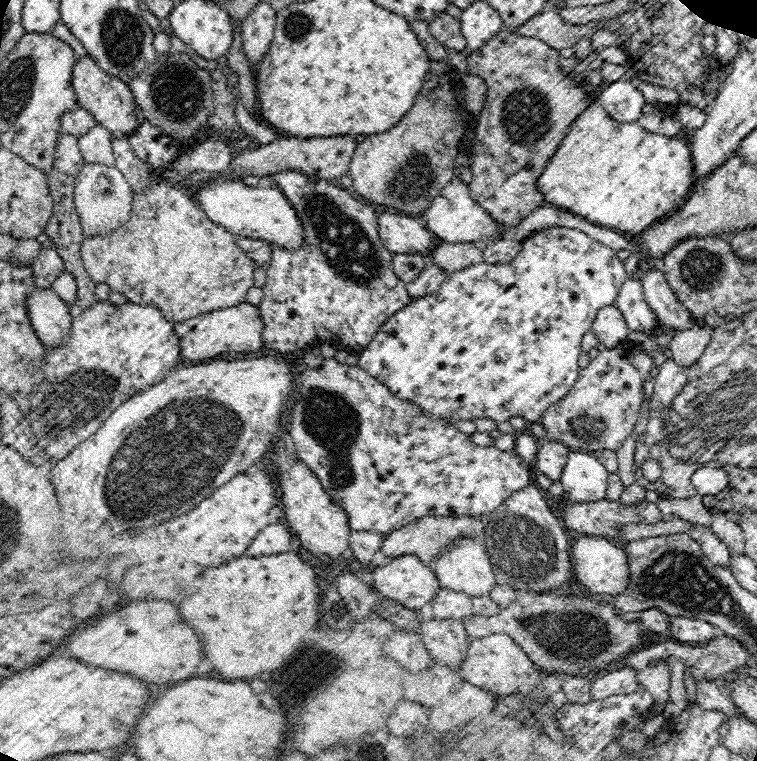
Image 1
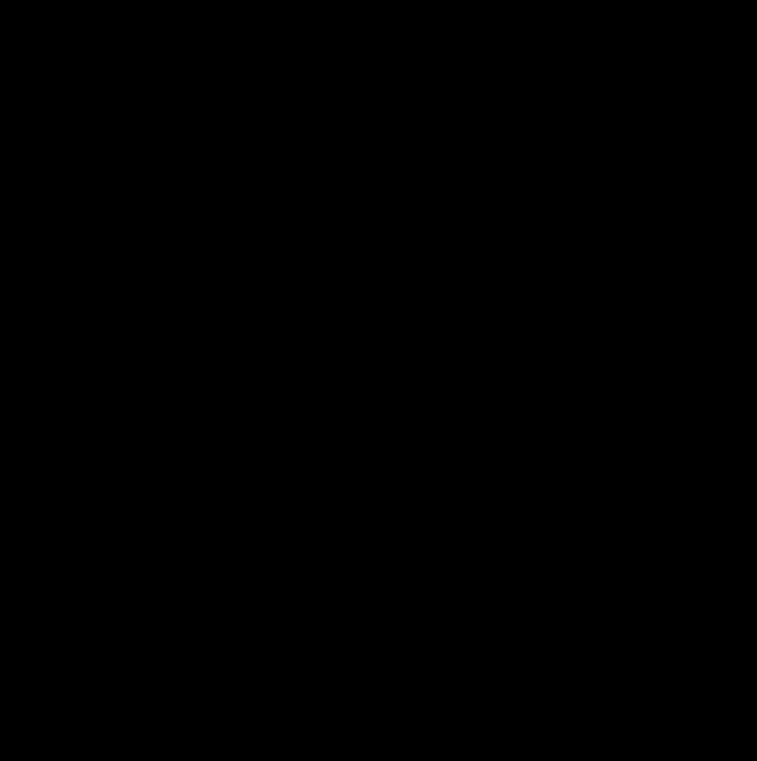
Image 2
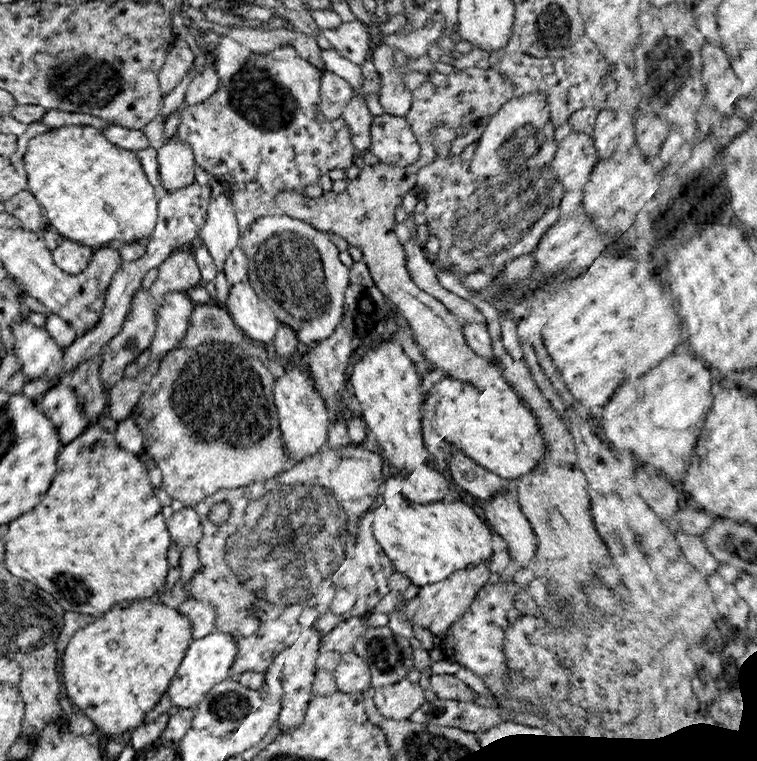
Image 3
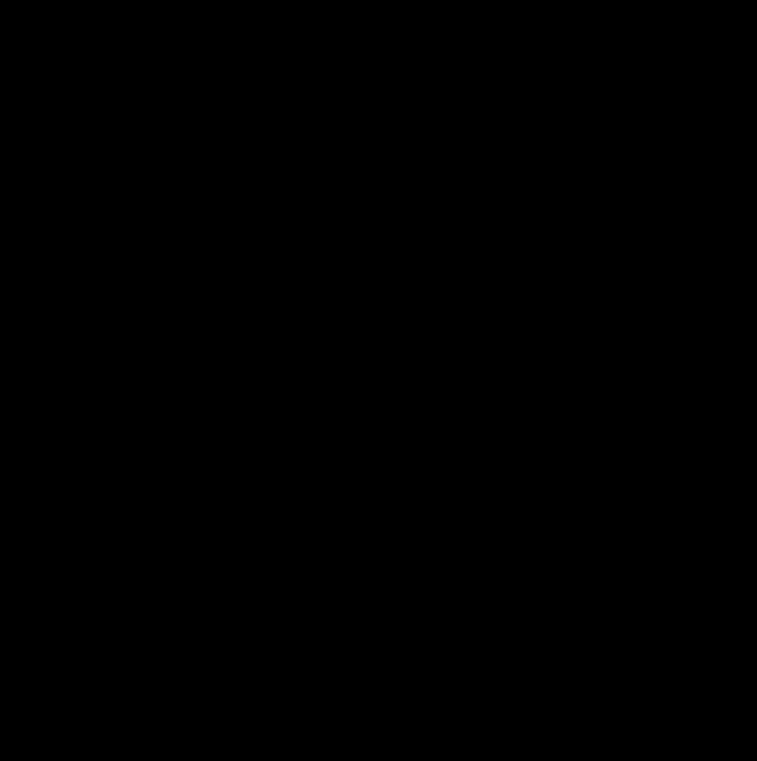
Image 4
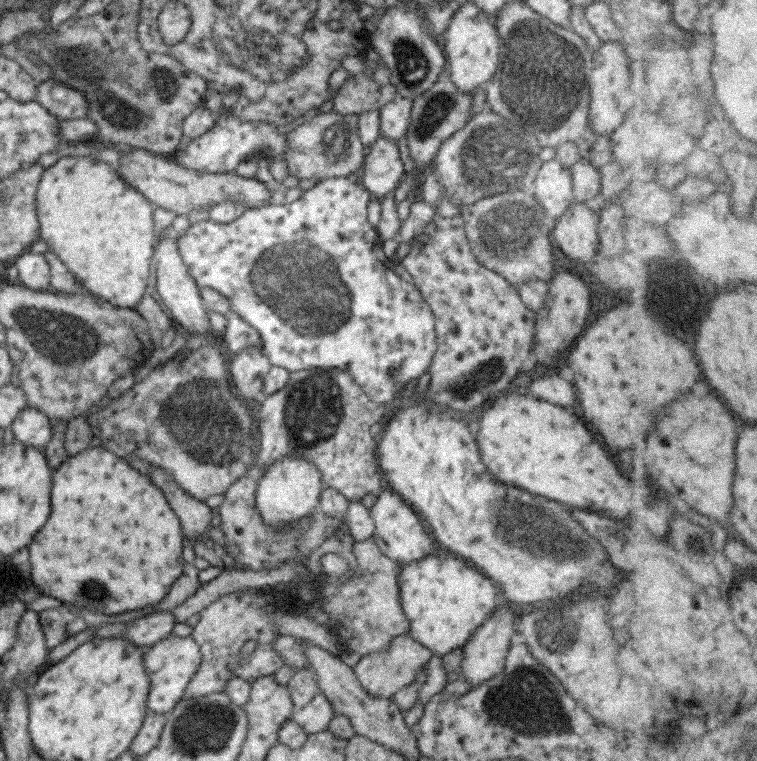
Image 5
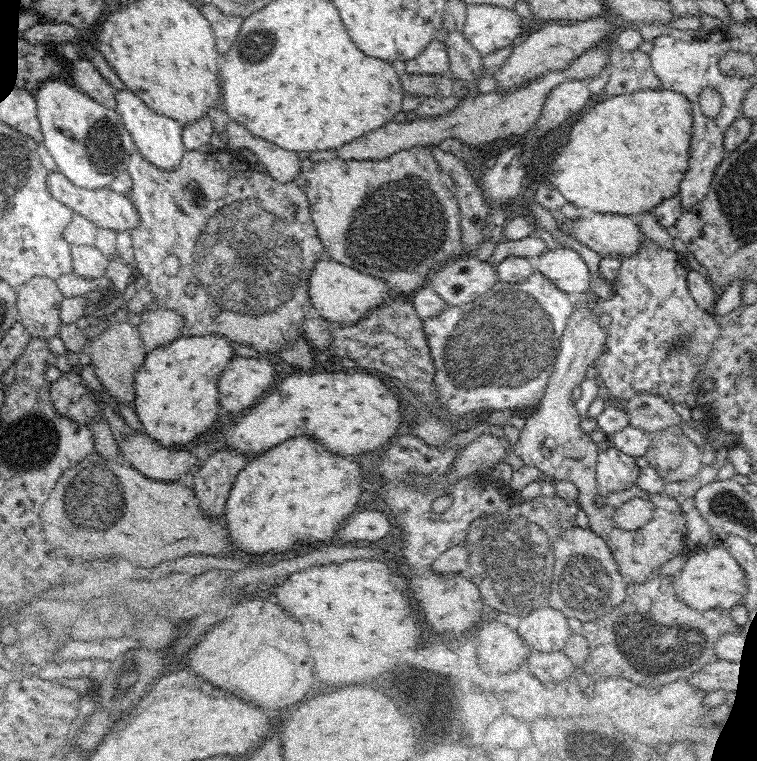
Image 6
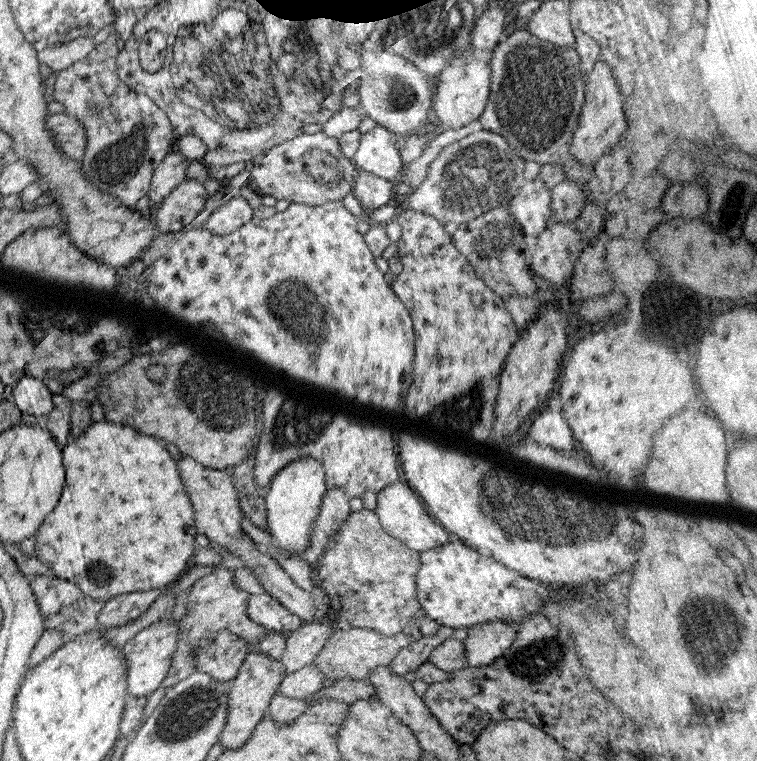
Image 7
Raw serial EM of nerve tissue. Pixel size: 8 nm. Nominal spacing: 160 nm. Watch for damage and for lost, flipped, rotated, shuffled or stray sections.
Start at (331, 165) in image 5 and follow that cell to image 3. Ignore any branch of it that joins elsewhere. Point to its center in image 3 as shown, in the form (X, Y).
(335, 91)

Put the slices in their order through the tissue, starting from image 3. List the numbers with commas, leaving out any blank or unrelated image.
3, 6, 5, 7, 1

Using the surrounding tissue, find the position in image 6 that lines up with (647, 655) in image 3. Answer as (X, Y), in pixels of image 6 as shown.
(39, 564)

